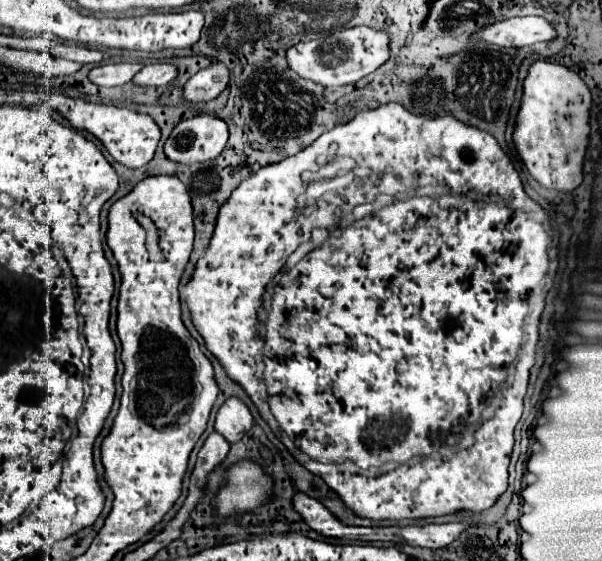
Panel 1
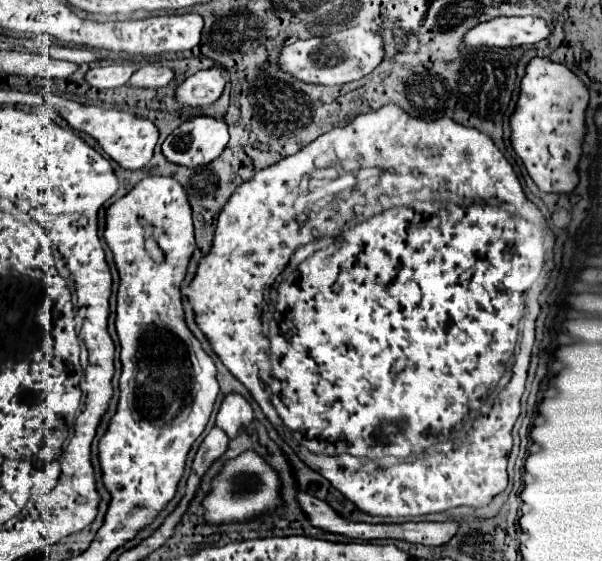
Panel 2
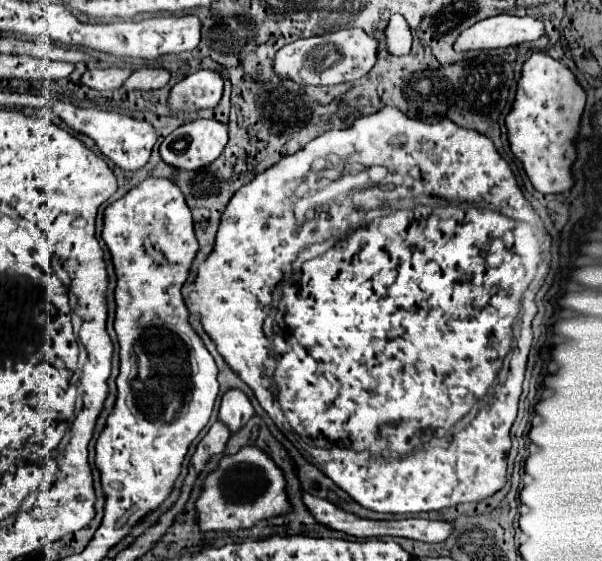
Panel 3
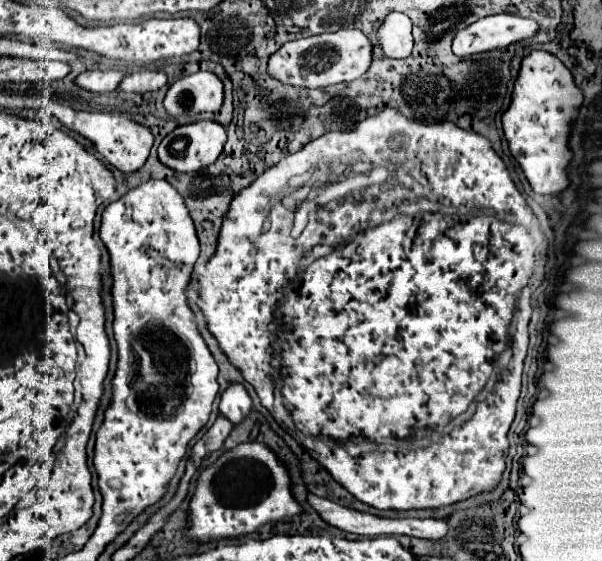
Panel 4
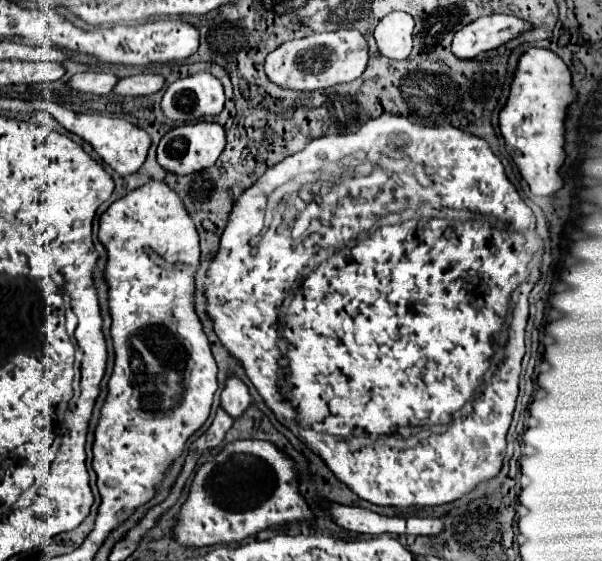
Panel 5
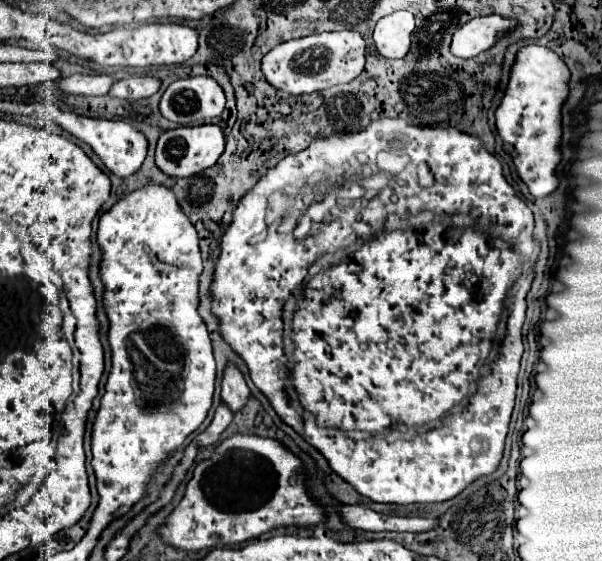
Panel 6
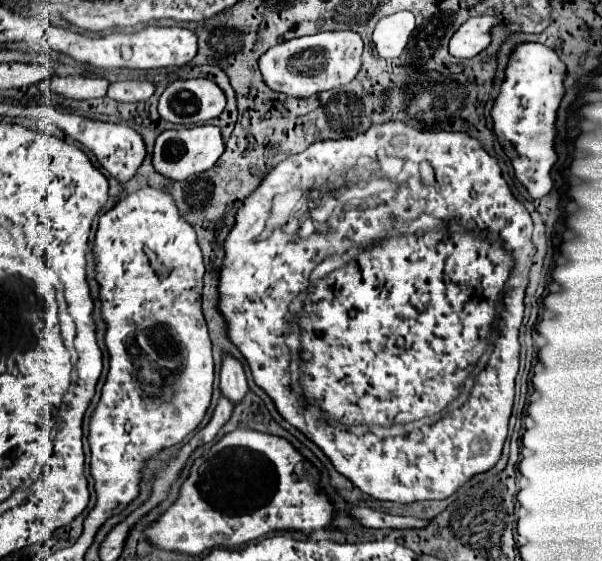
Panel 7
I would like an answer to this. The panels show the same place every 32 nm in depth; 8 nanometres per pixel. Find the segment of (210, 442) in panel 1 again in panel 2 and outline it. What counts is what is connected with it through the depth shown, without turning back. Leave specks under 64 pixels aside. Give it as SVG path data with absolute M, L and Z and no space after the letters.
M214 426L214 430L205 437L195 455L194 472L202 478L213 462L224 456L226 450L228 450L228 438L224 436L224 432L220 432L220 428Z

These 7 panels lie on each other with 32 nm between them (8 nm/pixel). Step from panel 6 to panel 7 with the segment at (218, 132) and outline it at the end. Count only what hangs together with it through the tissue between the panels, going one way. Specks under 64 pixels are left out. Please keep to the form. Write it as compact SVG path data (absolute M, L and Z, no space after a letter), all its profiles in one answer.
M206 124L196 128L180 128L180 130L166 130L158 136L154 146L154 168L170 178L170 180L186 180L192 174L200 174L216 164L216 160L224 152L224 140L218 126Z

